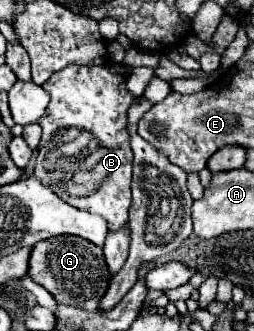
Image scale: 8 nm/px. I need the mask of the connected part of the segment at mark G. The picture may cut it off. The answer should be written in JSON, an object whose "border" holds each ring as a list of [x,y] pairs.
{"border":[[[58,235],[36,243],[32,247],[28,265],[28,277],[42,285],[48,293],[52,293],[58,303],[78,307],[84,311],[98,309],[98,301],[102,299],[102,293],[106,293],[110,281],[102,247],[76,235]]]}

